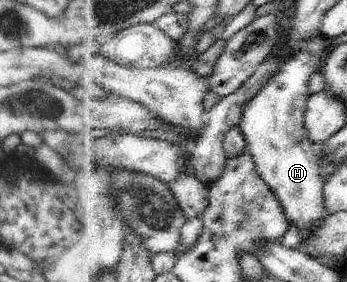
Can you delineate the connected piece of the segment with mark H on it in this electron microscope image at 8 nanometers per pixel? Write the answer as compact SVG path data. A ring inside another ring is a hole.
M321 34L307 40L305 50L293 54L271 78L271 82L249 102L240 124L261 178L271 186L280 204L283 204L291 226L301 230L305 236L301 242L313 238L315 230L319 230L330 215L325 193L328 180L323 174L318 147L311 142L305 122L309 102L313 99L309 82L317 72L326 70L326 59L331 51L331 47L327 47L327 39Z

